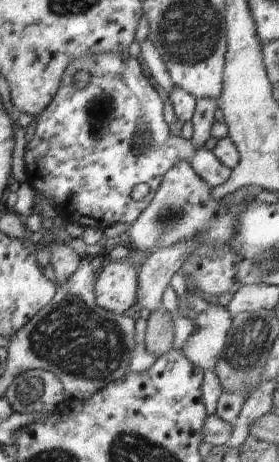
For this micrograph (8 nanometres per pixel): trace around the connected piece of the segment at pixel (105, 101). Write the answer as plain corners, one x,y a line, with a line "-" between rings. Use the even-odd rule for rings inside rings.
101,53
92,55
83,55
80,59
73,59
68,67
65,69
62,81
58,86
58,91
53,97
53,100
49,103
49,106
45,108
39,116
37,116
35,135
29,144
26,144
26,151
24,155
25,169
27,169
27,182
35,189
36,193
41,193
43,196
50,198
54,202
55,208
60,211
59,215
63,216
63,219
68,222
77,222
77,224
84,228
96,228
104,229
114,224
127,223
132,225
139,215
149,206
151,200
153,200
155,192
159,188
163,175
178,161
186,160
194,168
194,171
211,187
215,188
217,185
223,184
231,174
231,169
227,168
224,164
221,164
220,160
213,154
213,151
205,150
205,147
197,147
192,143
192,140
185,140
181,135
171,134
169,125
165,119
163,119
163,101
161,96
149,83
147,77
145,77
142,71
141,65
137,58
130,56
126,60
123,60
121,54
-
86,70
91,74
91,80
89,86
84,90
77,90
73,85
73,77
77,71
-
143,182
149,186
150,191
146,197
141,201
135,201
131,197
131,191
133,186

